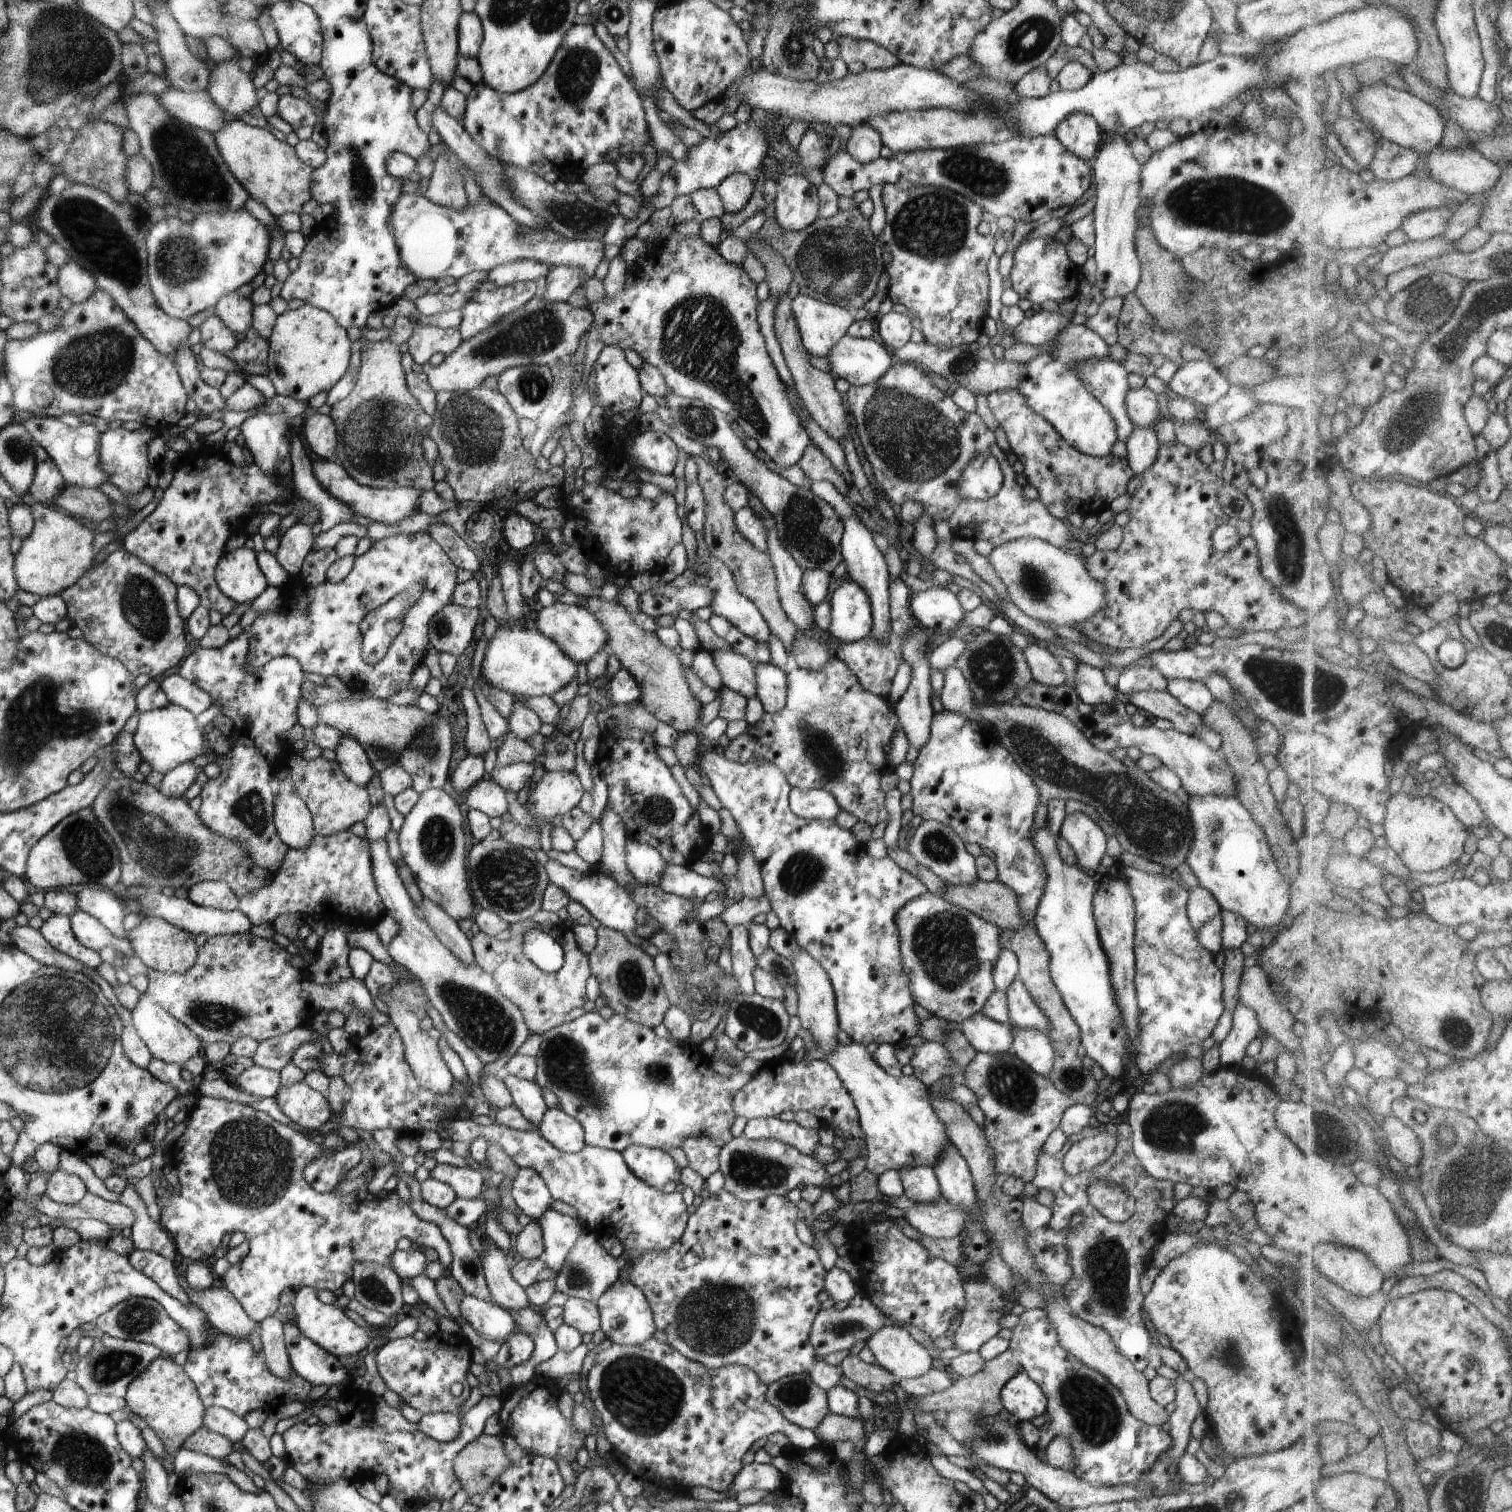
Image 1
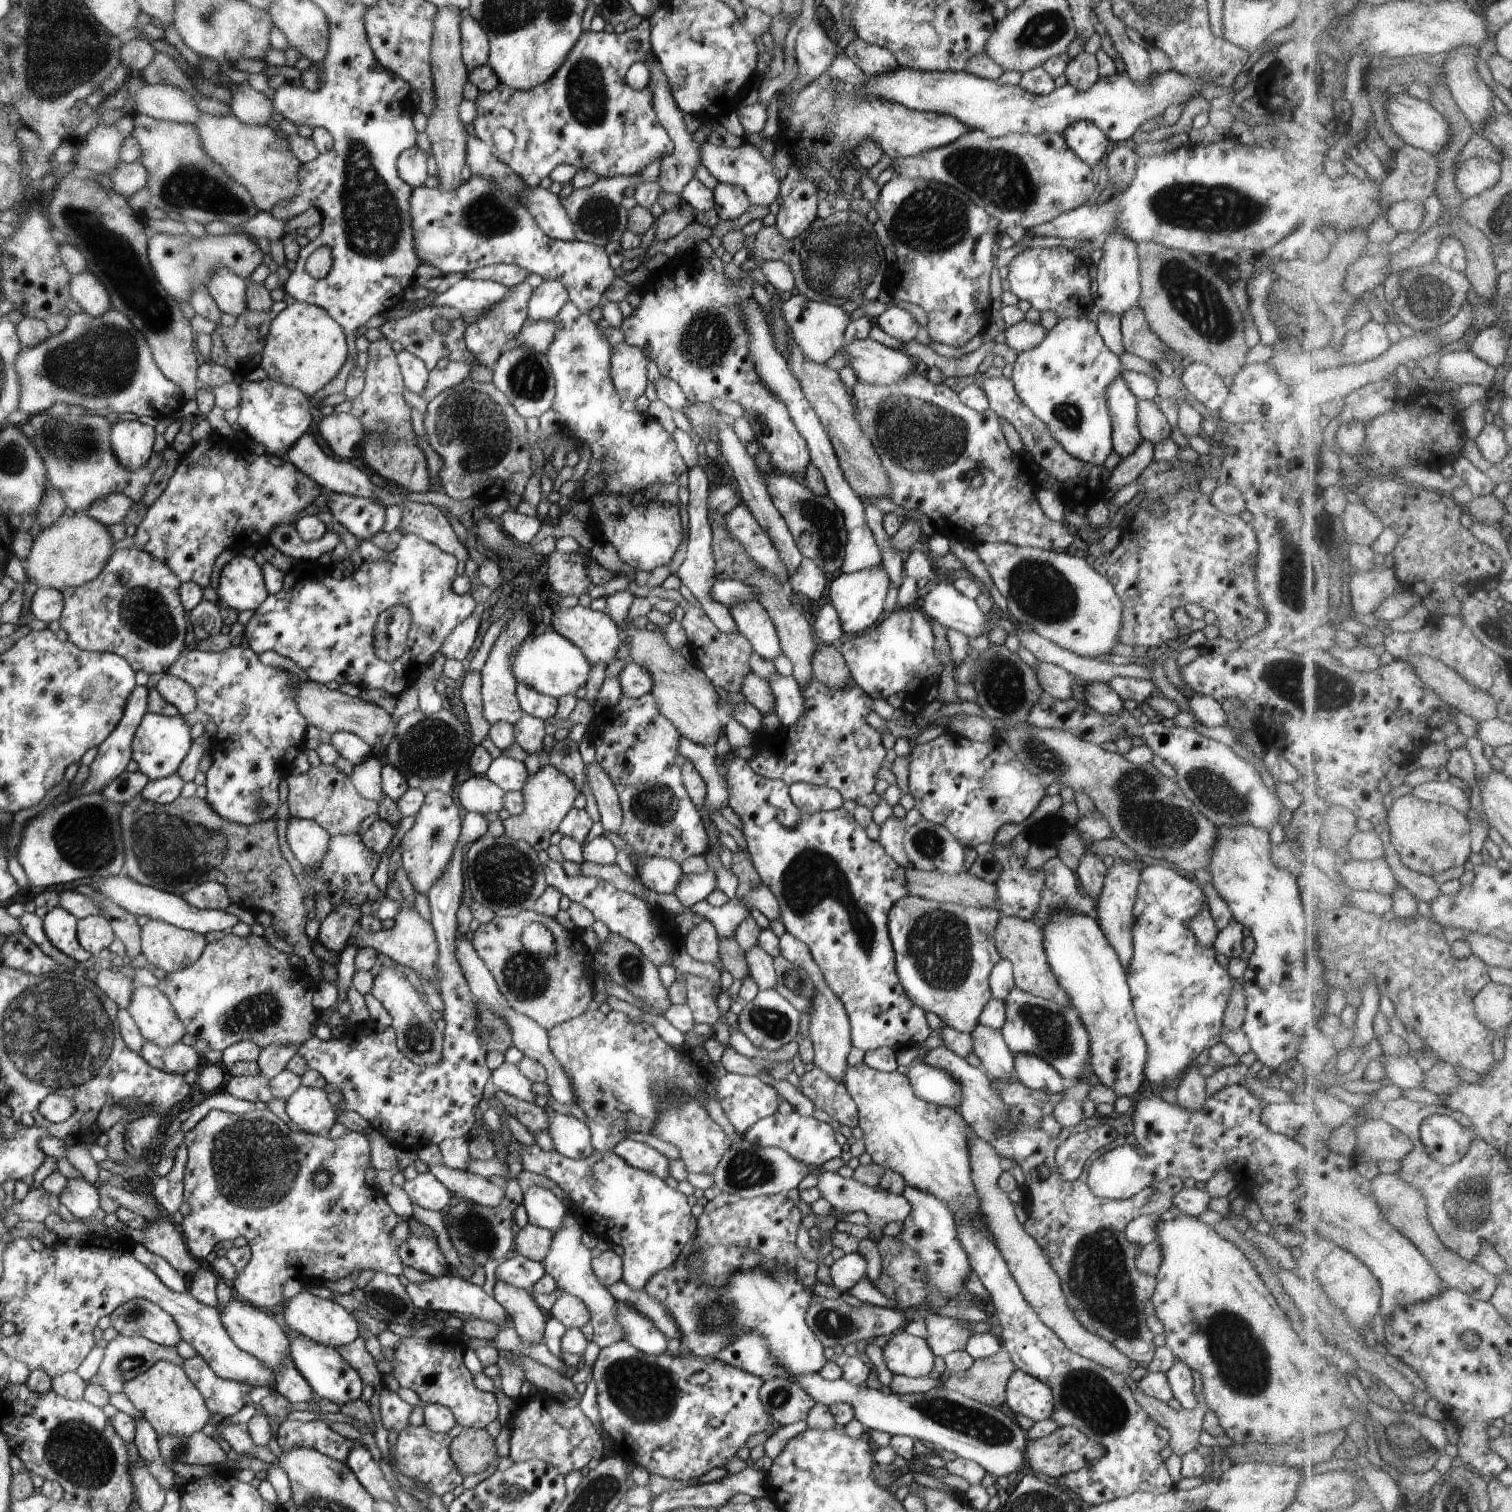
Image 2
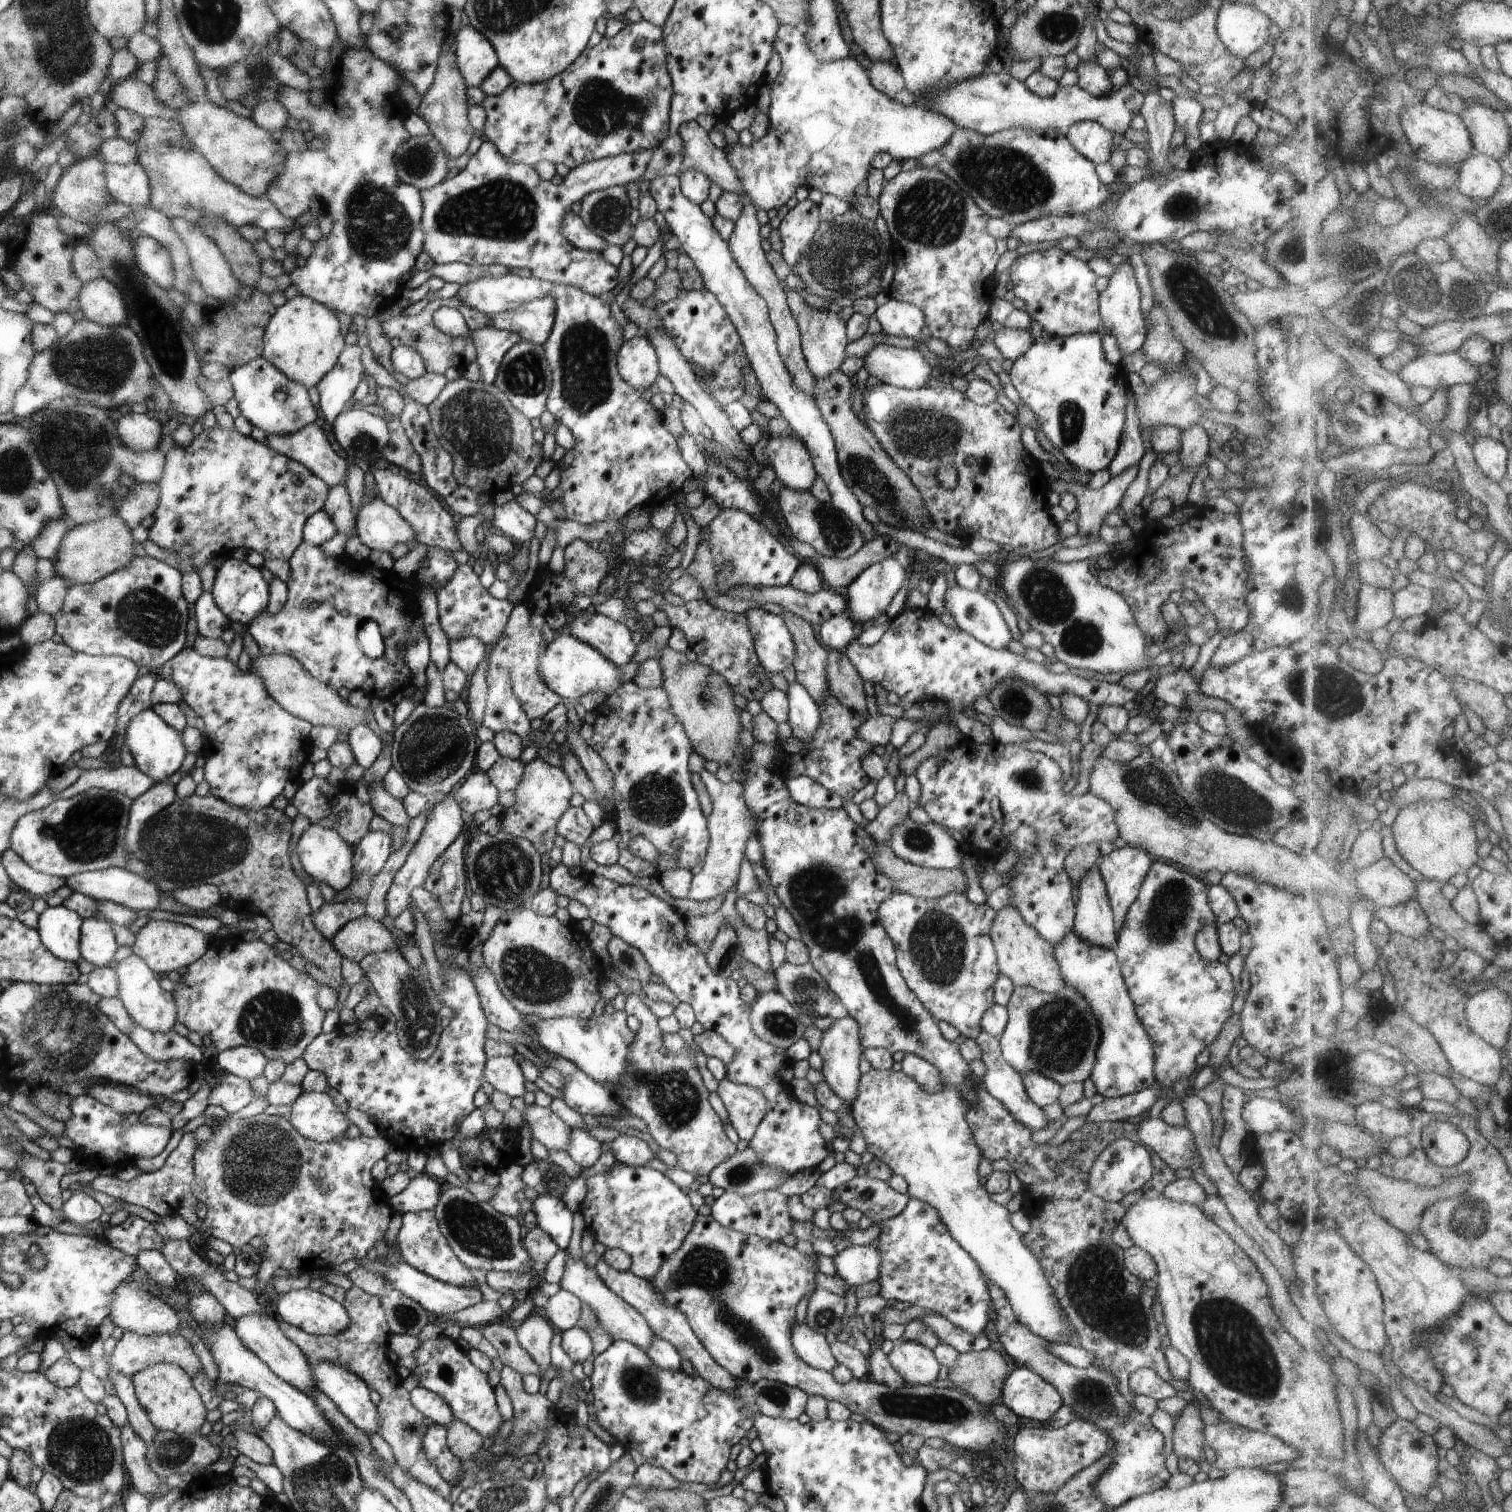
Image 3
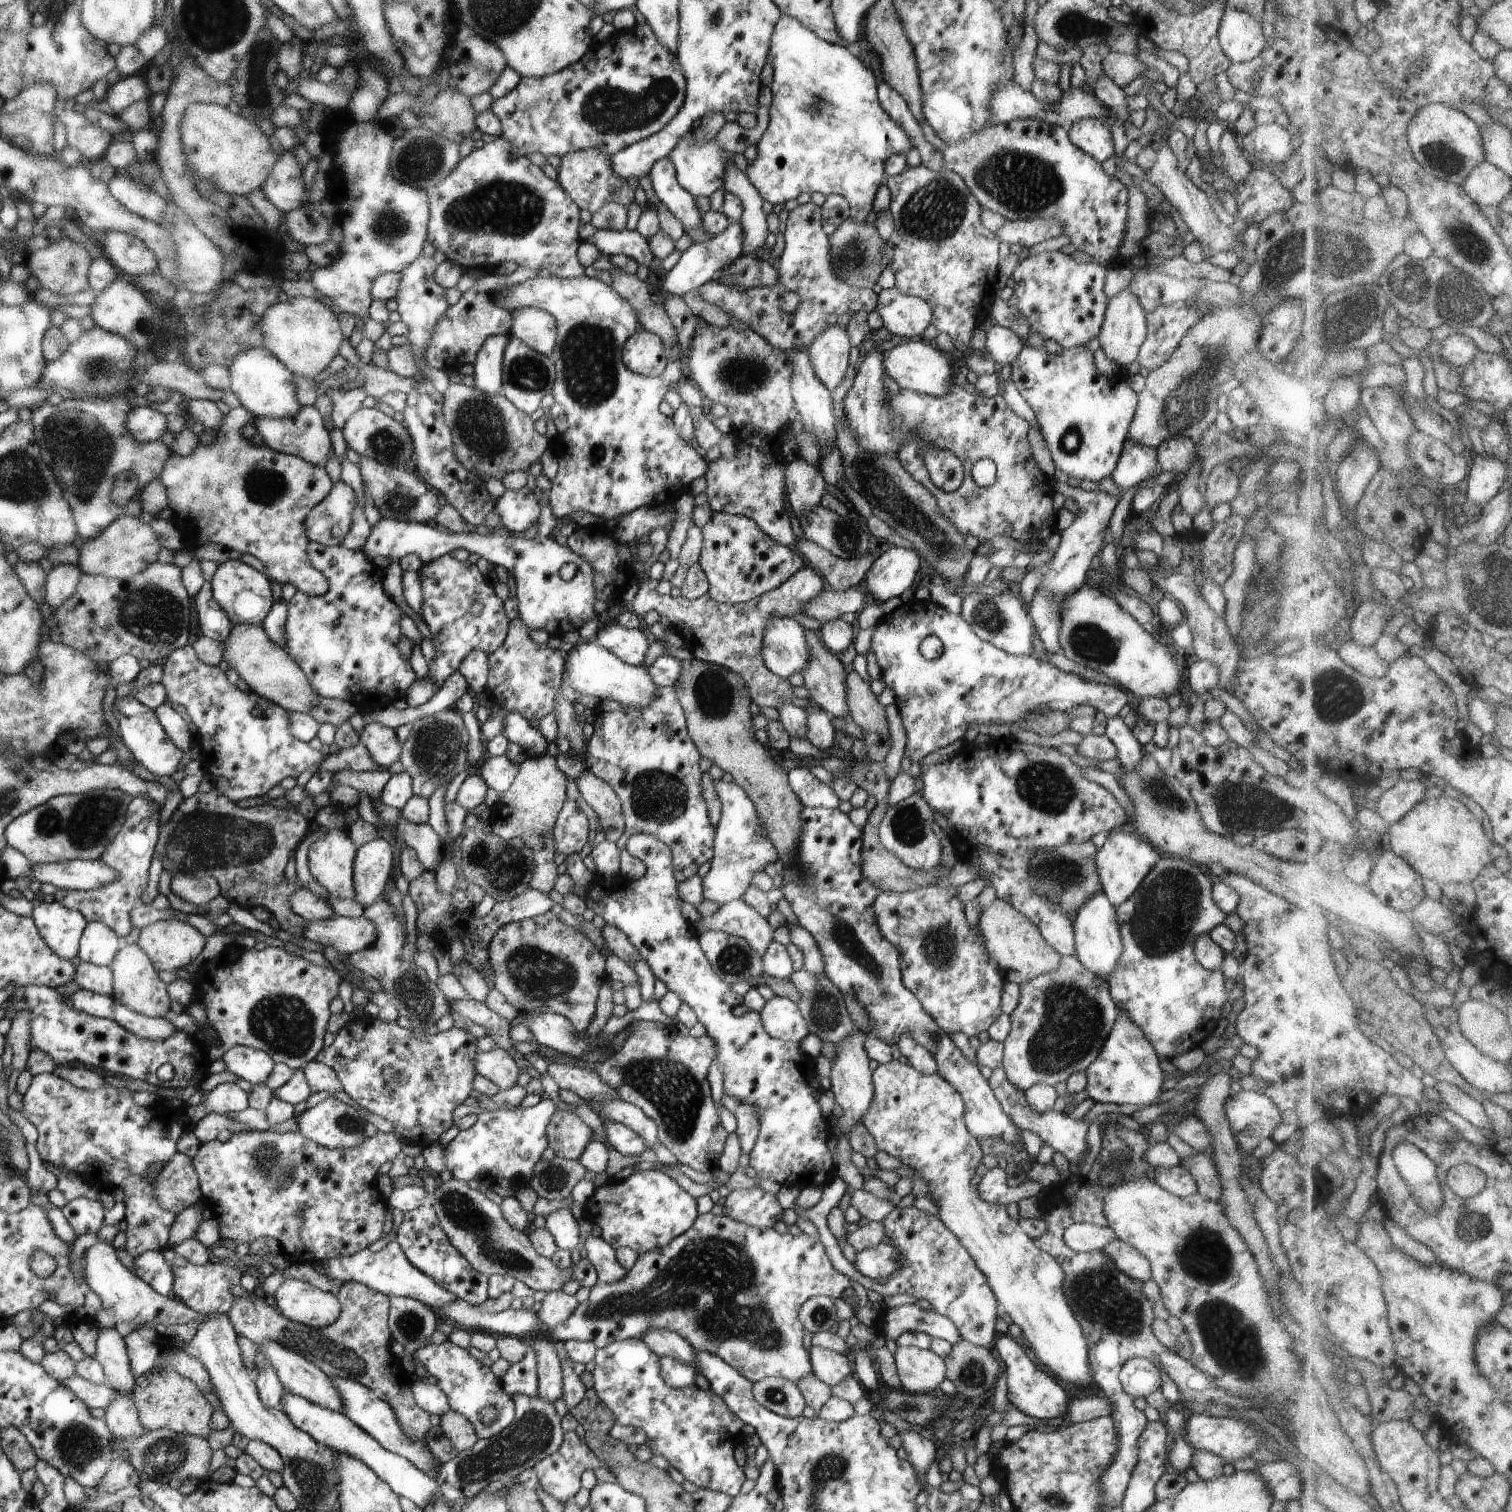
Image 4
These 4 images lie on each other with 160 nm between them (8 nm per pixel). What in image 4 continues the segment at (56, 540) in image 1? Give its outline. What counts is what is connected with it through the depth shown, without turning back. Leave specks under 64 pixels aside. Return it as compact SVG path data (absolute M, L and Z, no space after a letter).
M128 514L109 524L99 535L87 541L80 541L78 547L79 560L74 565L82 573L102 575L109 579L128 579L136 573L141 573L151 562L156 561L157 553L162 548L152 528L140 522L140 515Z

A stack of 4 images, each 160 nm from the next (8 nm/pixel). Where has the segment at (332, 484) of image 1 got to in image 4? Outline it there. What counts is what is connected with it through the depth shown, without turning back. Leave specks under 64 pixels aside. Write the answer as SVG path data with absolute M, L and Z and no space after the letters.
M301 406L299 414L292 419L258 417L255 420L257 432L262 435L264 445L268 445L276 452L300 457L324 469L329 464L333 452L329 431L324 427L323 418L322 412L316 407Z

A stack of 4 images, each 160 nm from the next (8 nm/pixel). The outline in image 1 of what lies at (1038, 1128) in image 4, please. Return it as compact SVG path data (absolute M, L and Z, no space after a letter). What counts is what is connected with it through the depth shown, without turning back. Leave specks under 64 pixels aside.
M980 1011L963 1020L959 1027L968 1043L978 1052L990 1056L1011 1052L1013 1037L1008 1023L994 1022Z

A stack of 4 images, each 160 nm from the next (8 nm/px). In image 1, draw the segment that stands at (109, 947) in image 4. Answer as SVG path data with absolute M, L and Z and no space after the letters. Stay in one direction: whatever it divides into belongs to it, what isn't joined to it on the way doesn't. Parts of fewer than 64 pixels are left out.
M74 912L70 918L74 937L85 948L100 951L105 947L112 949L122 944L122 938L116 938L108 928L105 928L94 916L86 912Z

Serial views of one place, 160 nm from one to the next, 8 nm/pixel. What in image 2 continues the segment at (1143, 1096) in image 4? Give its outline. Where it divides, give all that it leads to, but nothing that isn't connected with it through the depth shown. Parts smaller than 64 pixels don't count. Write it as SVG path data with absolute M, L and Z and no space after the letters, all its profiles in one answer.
M1056 911L1041 927L1050 970L1088 1031L1089 1064L1100 1082L1110 1086L1118 1097L1132 1096L1145 1079L1147 1044L1135 1017L1126 971L1118 955L1091 914Z

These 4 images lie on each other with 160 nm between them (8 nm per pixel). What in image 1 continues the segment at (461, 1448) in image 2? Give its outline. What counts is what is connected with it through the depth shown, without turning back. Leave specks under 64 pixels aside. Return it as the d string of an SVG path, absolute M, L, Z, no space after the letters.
M482 1434L464 1446L454 1460L454 1473L469 1496L486 1492L513 1461L504 1452L502 1435Z

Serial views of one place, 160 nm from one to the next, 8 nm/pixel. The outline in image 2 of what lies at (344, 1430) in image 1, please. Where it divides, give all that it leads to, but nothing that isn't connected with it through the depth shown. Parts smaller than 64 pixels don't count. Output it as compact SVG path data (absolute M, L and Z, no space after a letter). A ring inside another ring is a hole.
M321 1418L302 1422L285 1419L277 1433L278 1445L284 1453L304 1447L317 1450L332 1460L345 1463L348 1455L359 1445L357 1440L347 1439L321 1422ZM456 1423L447 1433L435 1433L426 1428L426 1425L415 1427L408 1425L399 1432L394 1446L395 1467L400 1474L408 1476L422 1485L426 1485L432 1495L442 1497L446 1492L452 1492L456 1486L462 1484L463 1476L453 1463L450 1443L467 1428Z

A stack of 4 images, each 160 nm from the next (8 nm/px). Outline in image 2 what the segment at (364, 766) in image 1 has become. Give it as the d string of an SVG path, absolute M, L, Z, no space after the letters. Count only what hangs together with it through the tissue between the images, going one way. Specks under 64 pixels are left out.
M372 752L365 756L357 765L353 766L352 772L348 775L356 790L368 800L379 804L384 799L382 790L381 770L384 764L375 757Z

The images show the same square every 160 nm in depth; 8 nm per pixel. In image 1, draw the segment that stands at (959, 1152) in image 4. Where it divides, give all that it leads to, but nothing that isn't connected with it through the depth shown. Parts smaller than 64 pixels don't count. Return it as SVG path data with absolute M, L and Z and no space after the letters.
M854 1042L839 1043L832 1052L806 1050L805 1058L828 1062L850 1094L859 1115L860 1130L864 1134L861 1144L867 1150L867 1170L876 1177L888 1170L899 1171L908 1166L930 1166L934 1170L934 1164L938 1164L938 1158L951 1141L946 1134L946 1124L938 1118L925 1095L923 1083L914 1074L891 1076L876 1064L864 1045Z

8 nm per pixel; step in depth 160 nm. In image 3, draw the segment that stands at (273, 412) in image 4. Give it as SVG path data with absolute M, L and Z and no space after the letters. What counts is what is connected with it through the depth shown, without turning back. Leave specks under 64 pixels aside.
M256 357L241 367L230 370L228 380L232 383L240 414L266 434L287 435L301 431L314 423L318 410L314 407L305 385L290 380L264 357Z

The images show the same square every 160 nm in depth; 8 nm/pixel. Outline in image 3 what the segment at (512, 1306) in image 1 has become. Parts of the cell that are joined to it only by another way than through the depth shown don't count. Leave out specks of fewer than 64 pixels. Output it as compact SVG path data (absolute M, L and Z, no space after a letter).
M531 1313L514 1329L520 1346L539 1364L541 1378L552 1365L549 1350L556 1329L542 1315Z

